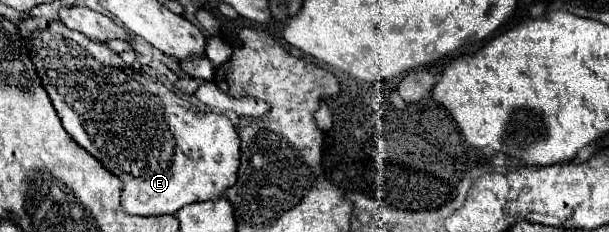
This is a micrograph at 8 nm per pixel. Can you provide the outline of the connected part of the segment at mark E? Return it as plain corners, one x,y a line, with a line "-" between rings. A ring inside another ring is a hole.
29,17
17,23
17,31
63,129
77,145
123,181
123,211
131,215
173,215
189,203
217,199
223,195
223,189
233,185
239,169
239,135
225,115
203,113
191,103
181,101
181,97
171,93
163,83
125,65
119,53
111,51
105,43
71,31
61,25
61,21

